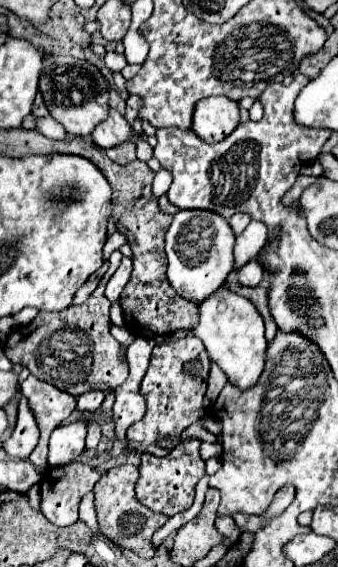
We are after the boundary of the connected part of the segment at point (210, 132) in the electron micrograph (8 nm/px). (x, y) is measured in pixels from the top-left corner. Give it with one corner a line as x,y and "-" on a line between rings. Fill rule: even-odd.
207,97
195,105
191,131
205,143
225,139
239,125
239,107
225,97

